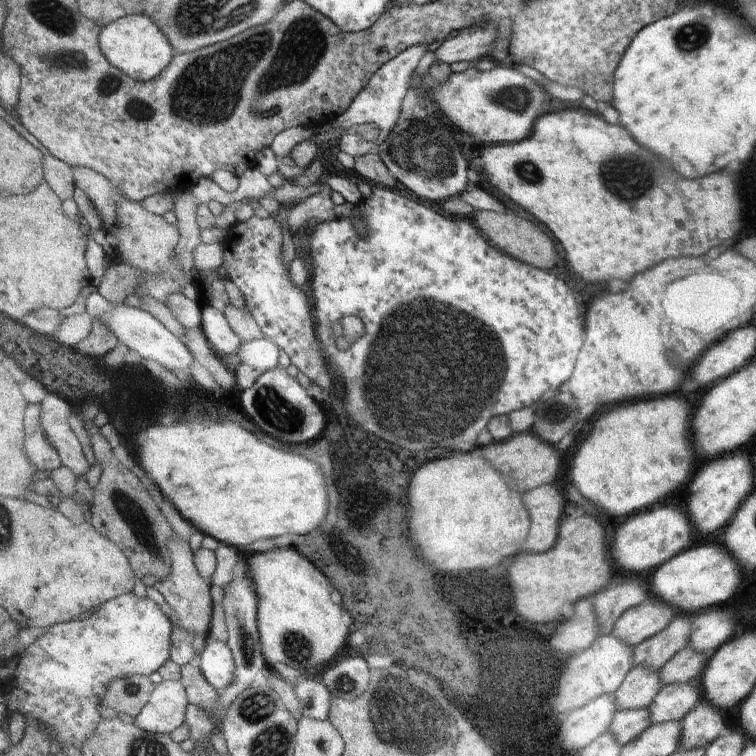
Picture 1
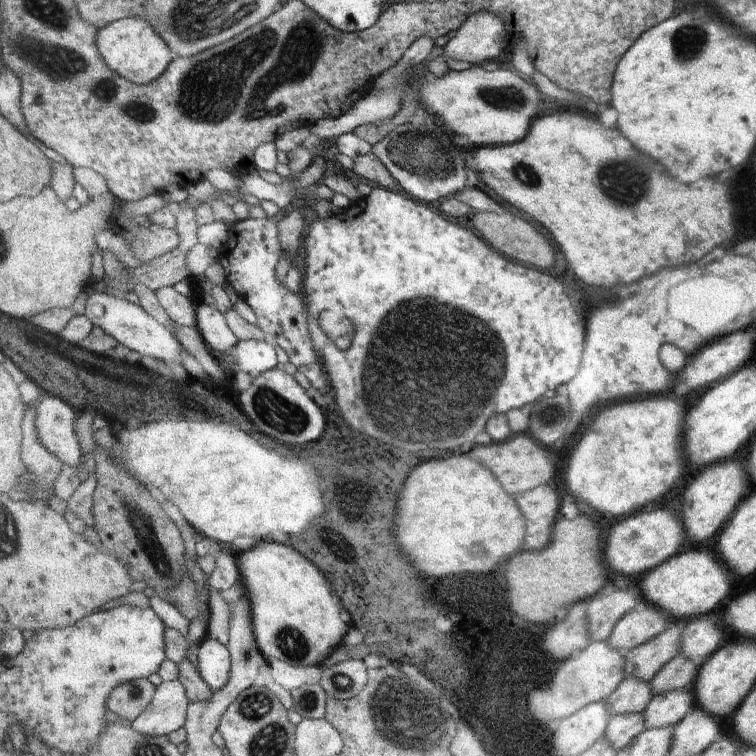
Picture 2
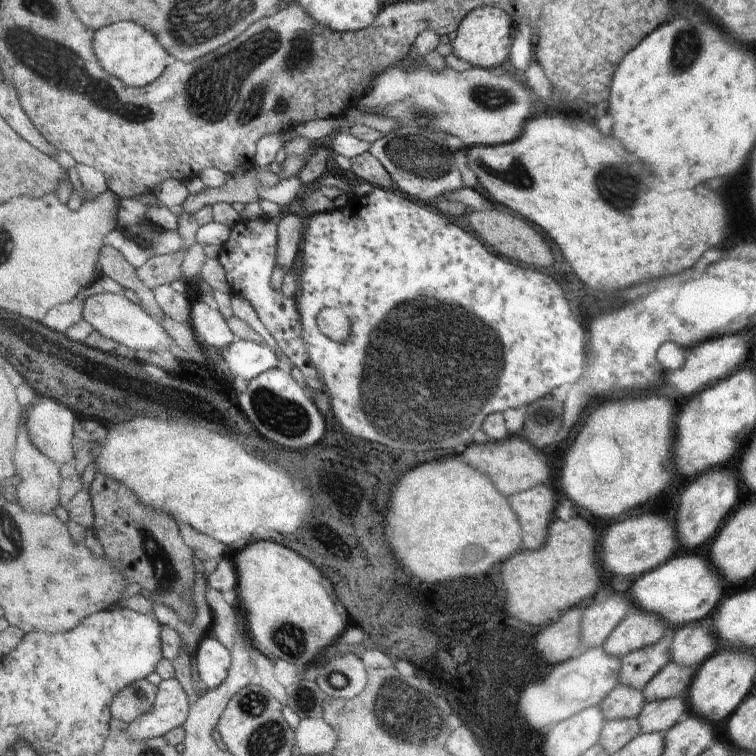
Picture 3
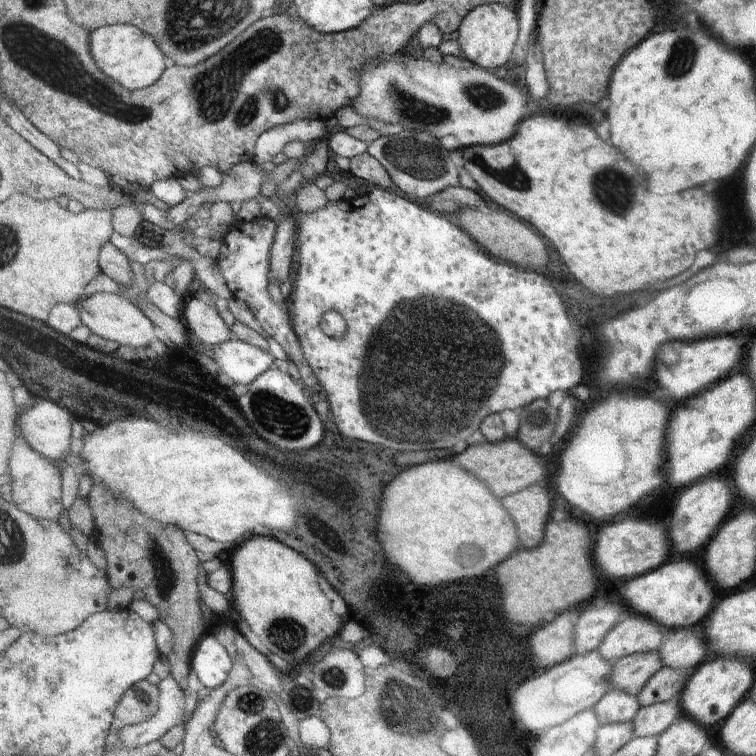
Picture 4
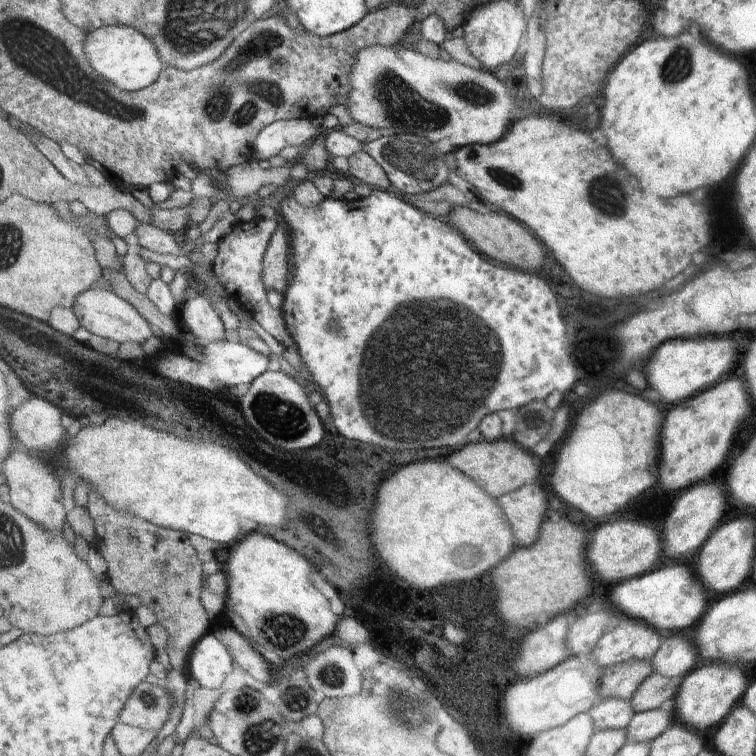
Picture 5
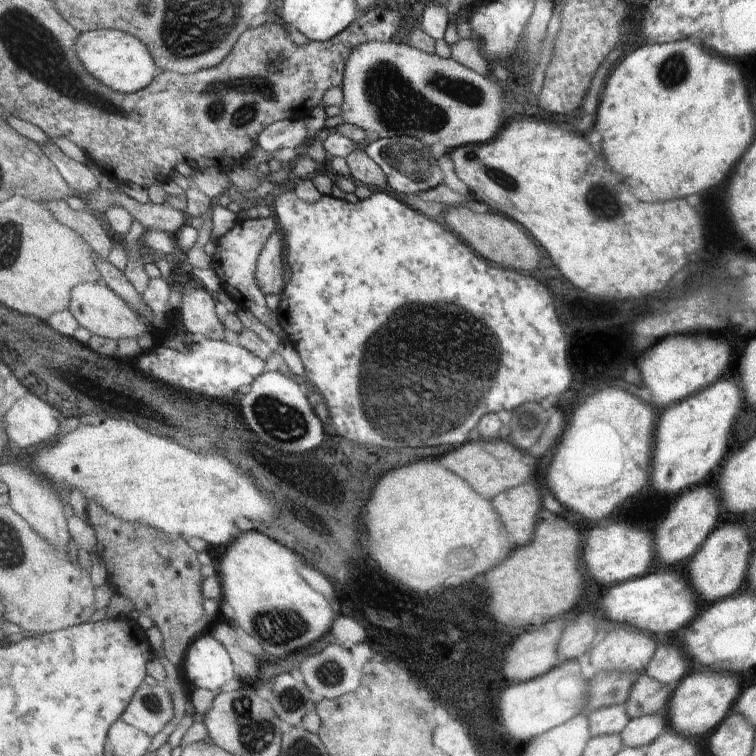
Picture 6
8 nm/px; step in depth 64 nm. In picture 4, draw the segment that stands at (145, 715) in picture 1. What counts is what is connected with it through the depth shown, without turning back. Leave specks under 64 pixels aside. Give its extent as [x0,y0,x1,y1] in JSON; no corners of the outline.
[115,675,185,748]

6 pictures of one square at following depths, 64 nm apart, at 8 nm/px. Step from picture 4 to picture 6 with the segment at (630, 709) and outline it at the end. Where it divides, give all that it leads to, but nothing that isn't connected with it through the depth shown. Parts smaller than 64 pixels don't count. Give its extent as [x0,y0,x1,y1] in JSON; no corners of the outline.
[589,706,630,736]

